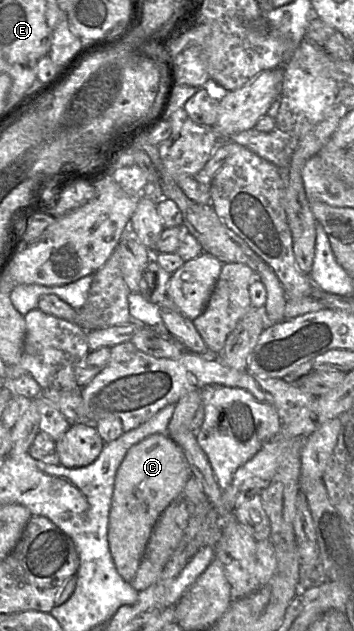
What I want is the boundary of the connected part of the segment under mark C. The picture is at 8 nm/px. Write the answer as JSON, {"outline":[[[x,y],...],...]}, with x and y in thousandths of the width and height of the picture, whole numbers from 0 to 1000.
{"outline":[[[429,688],[362,713],[328,748],[305,827],[311,876],[350,921],[379,916],[441,827],[537,754],[523,718],[472,688]]]}

